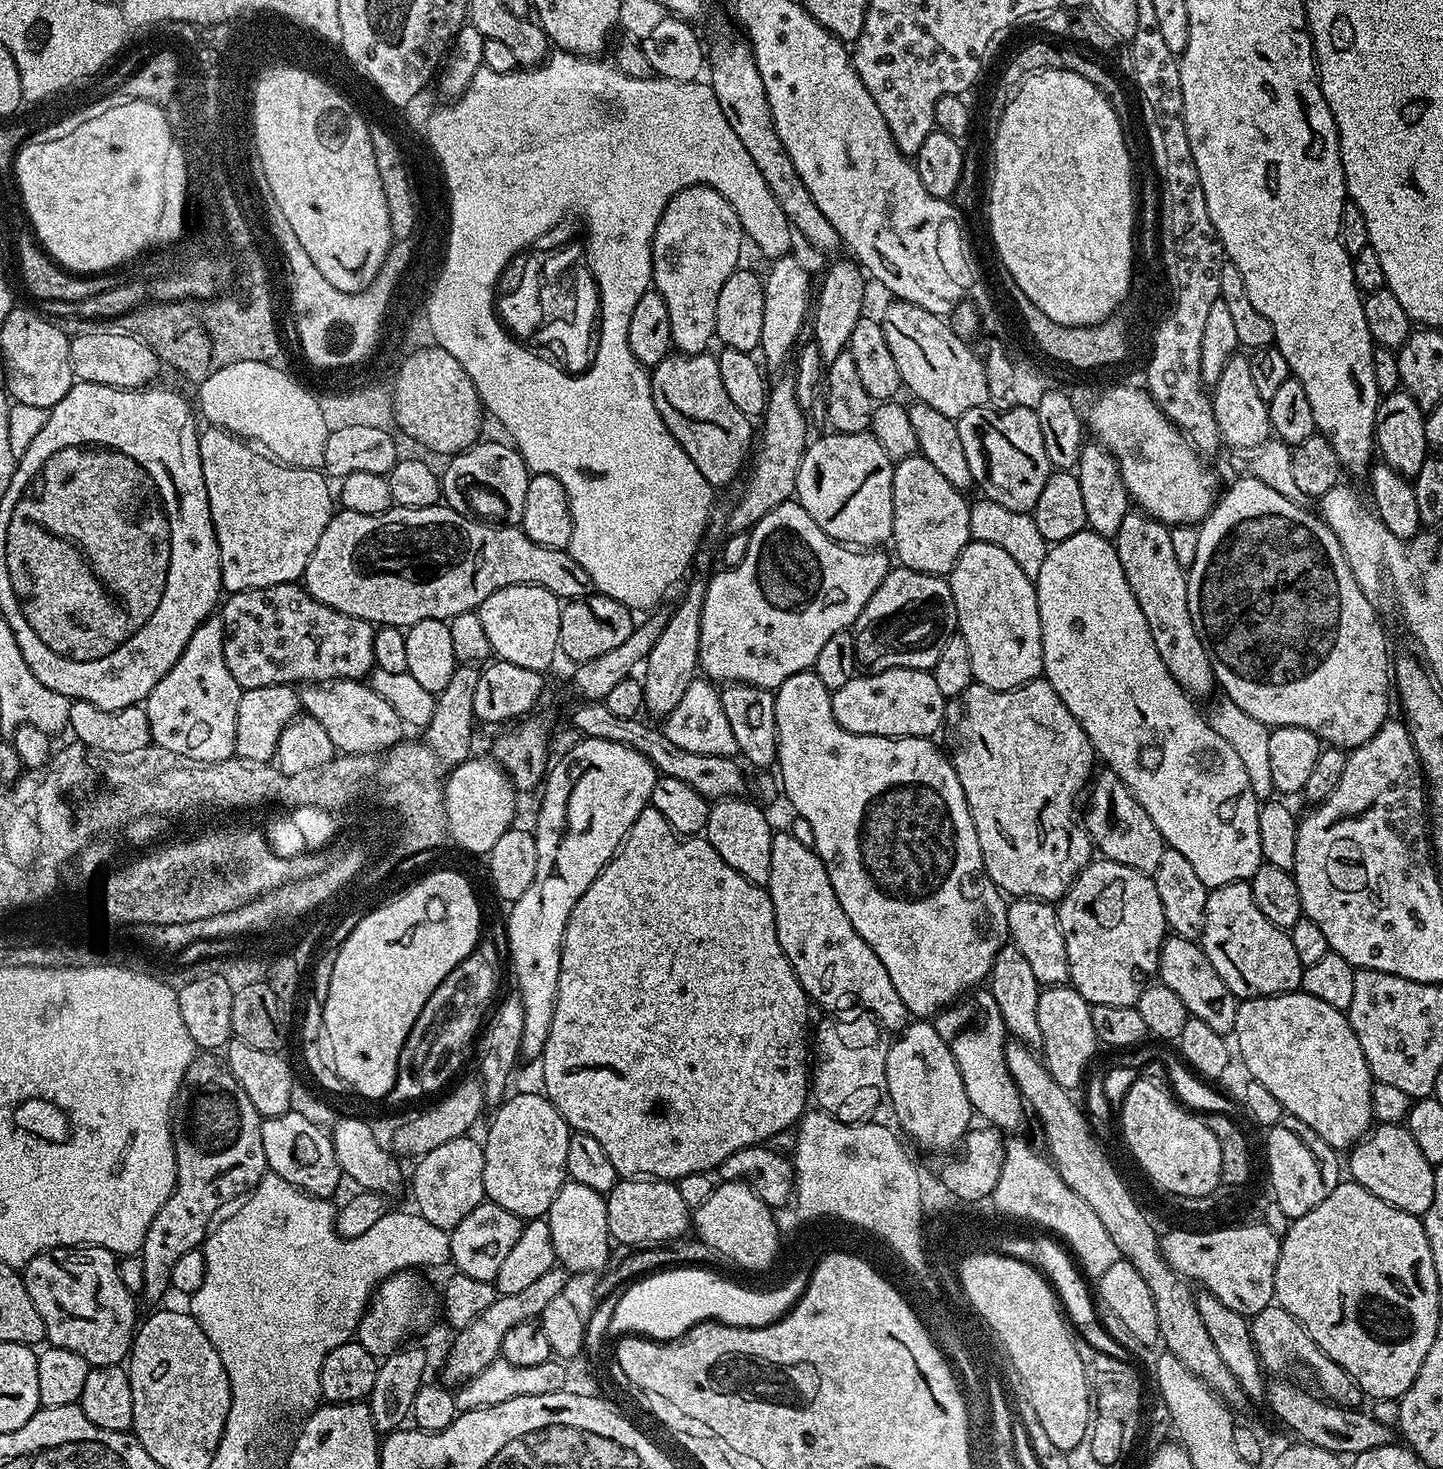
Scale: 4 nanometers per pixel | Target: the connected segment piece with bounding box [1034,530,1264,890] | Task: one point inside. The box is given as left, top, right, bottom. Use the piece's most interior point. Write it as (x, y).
(1098, 654)

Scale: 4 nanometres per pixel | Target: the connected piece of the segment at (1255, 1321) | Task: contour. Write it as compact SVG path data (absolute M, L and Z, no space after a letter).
M1275 1302L1268 1304L1266 1310L1262 1310L1257 1316L1251 1317L1250 1323L1252 1326L1252 1346L1260 1355L1260 1363L1269 1373L1283 1373L1280 1371L1287 1364L1292 1364L1297 1360L1298 1363L1305 1364L1312 1371L1317 1386L1321 1388L1319 1391L1331 1403L1338 1404L1342 1408L1360 1408L1363 1405L1362 1402L1365 1403L1366 1397L1354 1382L1354 1378L1350 1378L1350 1374L1346 1374L1346 1370L1342 1370L1342 1366L1338 1366L1338 1362L1331 1360L1316 1345L1314 1338L1310 1338L1310 1334L1306 1334L1306 1330L1297 1322L1294 1314L1290 1314L1280 1304Z

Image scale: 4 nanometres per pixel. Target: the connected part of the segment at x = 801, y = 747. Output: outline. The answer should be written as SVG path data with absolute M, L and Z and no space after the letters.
M815 671L799 672L790 678L786 678L786 682L782 682L782 686L775 689L774 695L776 697L776 701L774 702L776 764L778 765L778 769L780 768L780 772L778 771L778 780L782 785L783 795L784 792L788 795L788 800L792 803L793 808L791 811L797 816L806 818L806 822L810 822L810 827L814 830L814 848L816 849L816 853L820 855L820 860L826 866L826 874L830 874L830 886L834 886L834 894L838 894L838 902L842 902L842 910L846 910L846 918L850 918L850 926L854 926L854 930L858 930L858 934L864 939L866 946L870 946L870 950L874 950L874 954L878 954L878 962L882 962L882 966L886 966L886 974L890 974L890 982L894 982L894 990L898 990L898 998L902 998L902 1002L906 1002L906 1010L909 1017L935 1017L940 1009L949 1007L949 1005L973 991L977 986L983 985L991 977L994 958L998 954L998 950L1002 950L1002 946L1009 943L1010 940L1008 935L1009 901L1006 899L1005 893L1001 892L996 887L995 882L986 874L984 863L982 862L982 850L978 846L978 834L974 830L974 818L968 809L966 794L962 794L962 782L958 782L958 774L954 770L952 761L945 753L943 756L932 745L933 741L931 739L922 736L863 736L862 734L848 732L842 726L838 726L838 722L834 718L834 710L832 709L832 693L829 692L826 686L822 686L822 678L818 678Z

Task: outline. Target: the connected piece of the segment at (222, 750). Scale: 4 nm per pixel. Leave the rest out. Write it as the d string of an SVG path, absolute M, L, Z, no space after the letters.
M213 614L190 634L190 642L186 642L186 650L170 666L170 670L150 690L148 699L143 701L144 713L150 722L152 744L180 754L183 758L193 759L196 764L212 764L222 762L236 756L236 727L238 726L238 702L241 688L234 682L234 674L226 666L224 653L224 618L223 615Z

